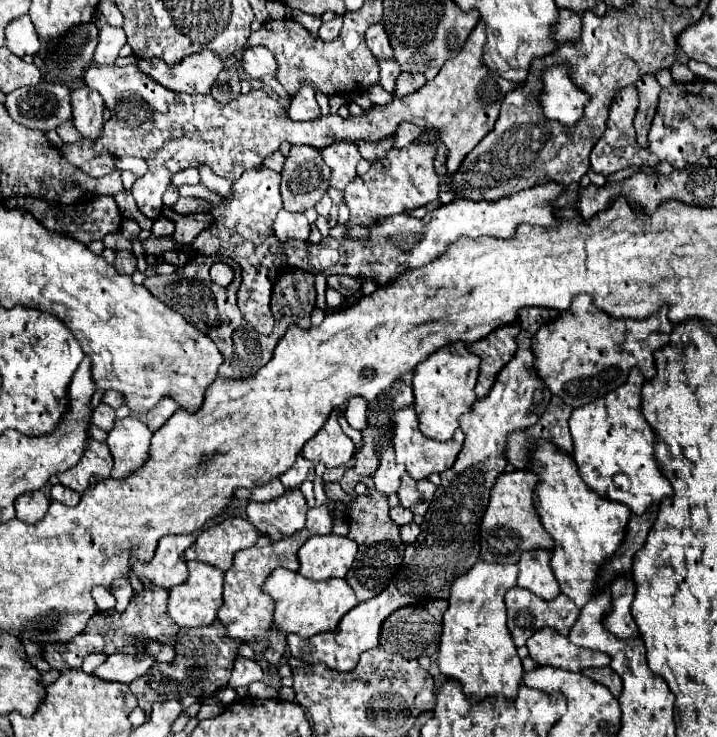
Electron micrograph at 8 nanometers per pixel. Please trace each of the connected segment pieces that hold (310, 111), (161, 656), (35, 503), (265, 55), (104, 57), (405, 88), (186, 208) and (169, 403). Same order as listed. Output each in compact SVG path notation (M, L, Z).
M301 87L297 91L297 95L291 99L287 115L293 121L311 121L311 119L317 119L321 115L321 109L315 101L313 87Z
M151 643L149 651L155 657L155 661L173 661L175 657L174 647L163 643Z
M33 491L33 493L23 493L17 501L15 501L15 509L17 509L17 517L25 523L35 523L39 519L43 519L43 515L47 513L49 507L49 499L45 497L43 491Z
M247 47L241 65L249 79L261 79L263 75L273 75L277 71L275 57L267 47Z
M105 25L99 31L99 45L95 49L93 61L95 63L103 63L103 65L111 65L115 63L115 59L119 57L119 49L125 45L125 33L121 31L121 27L111 27Z
M401 73L399 79L397 79L397 91L395 95L407 95L407 93L413 93L417 91L421 85L425 83L425 77L421 73Z
M179 197L179 201L171 207L175 213L205 213L205 211L211 211L213 205L209 201L203 201L203 199L197 199L197 197Z
M161 399L151 411L149 411L149 429L157 431L175 411L179 409L179 405L173 399Z

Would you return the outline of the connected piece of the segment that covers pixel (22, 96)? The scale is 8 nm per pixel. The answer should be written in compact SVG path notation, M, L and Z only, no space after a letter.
M37 83L35 87L21 87L15 89L13 93L7 95L7 103L5 103L7 113L21 125L29 127L29 129L39 129L39 131L51 131L57 129L59 123L65 123L67 119L73 119L71 113L71 89L61 85L61 83Z

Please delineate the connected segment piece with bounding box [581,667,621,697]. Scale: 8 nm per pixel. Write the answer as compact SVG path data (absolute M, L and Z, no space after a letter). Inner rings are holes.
M599 667L599 669L583 669L583 675L593 679L599 685L605 685L613 697L621 695L621 677L611 667Z

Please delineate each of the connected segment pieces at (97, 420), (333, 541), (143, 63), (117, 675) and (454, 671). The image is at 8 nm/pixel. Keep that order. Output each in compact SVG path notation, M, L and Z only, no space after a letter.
M99 403L95 407L95 413L93 413L93 425L105 429L105 431L111 431L115 423L115 409L113 407L107 407L105 403Z
M339 535L309 537L297 551L299 573L313 581L345 577L357 555L357 543Z
M203 51L183 59L175 67L167 67L161 59L141 59L137 67L169 91L207 95L223 69L223 61L213 51Z
M138 643L137 648L137 655L123 655L123 653L109 655L107 661L101 667L97 667L93 673L105 681L131 683L133 679L141 677L155 663L147 654L147 648L142 643Z
M477 561L475 567L451 585L449 607L443 613L443 633L439 645L439 671L447 679L461 683L473 701L503 695L513 701L523 681L523 667L517 647L507 631L505 593L517 583L517 565L489 565Z

